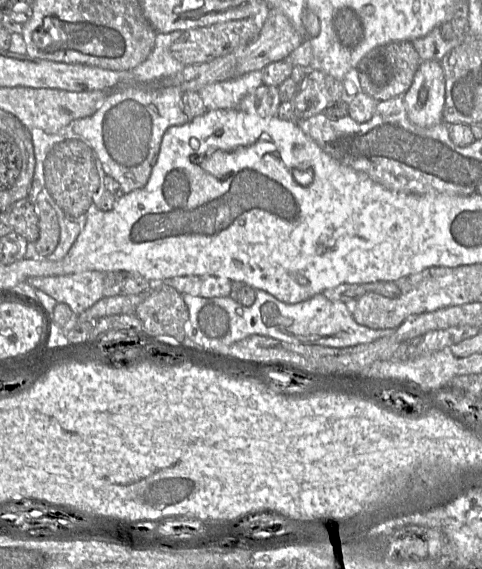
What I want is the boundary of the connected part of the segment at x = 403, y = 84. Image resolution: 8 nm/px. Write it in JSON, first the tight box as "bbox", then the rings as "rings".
{"bbox":[348,41,422,101],"rings":[[[397,41],[379,46],[367,53],[352,73],[352,85],[348,85],[348,97],[363,92],[377,101],[403,96],[410,88],[422,59],[411,42]]]}

